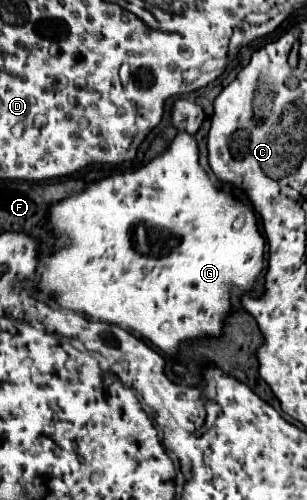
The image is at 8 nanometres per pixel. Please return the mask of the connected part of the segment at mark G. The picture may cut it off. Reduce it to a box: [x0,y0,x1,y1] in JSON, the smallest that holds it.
[39,132,265,354]

